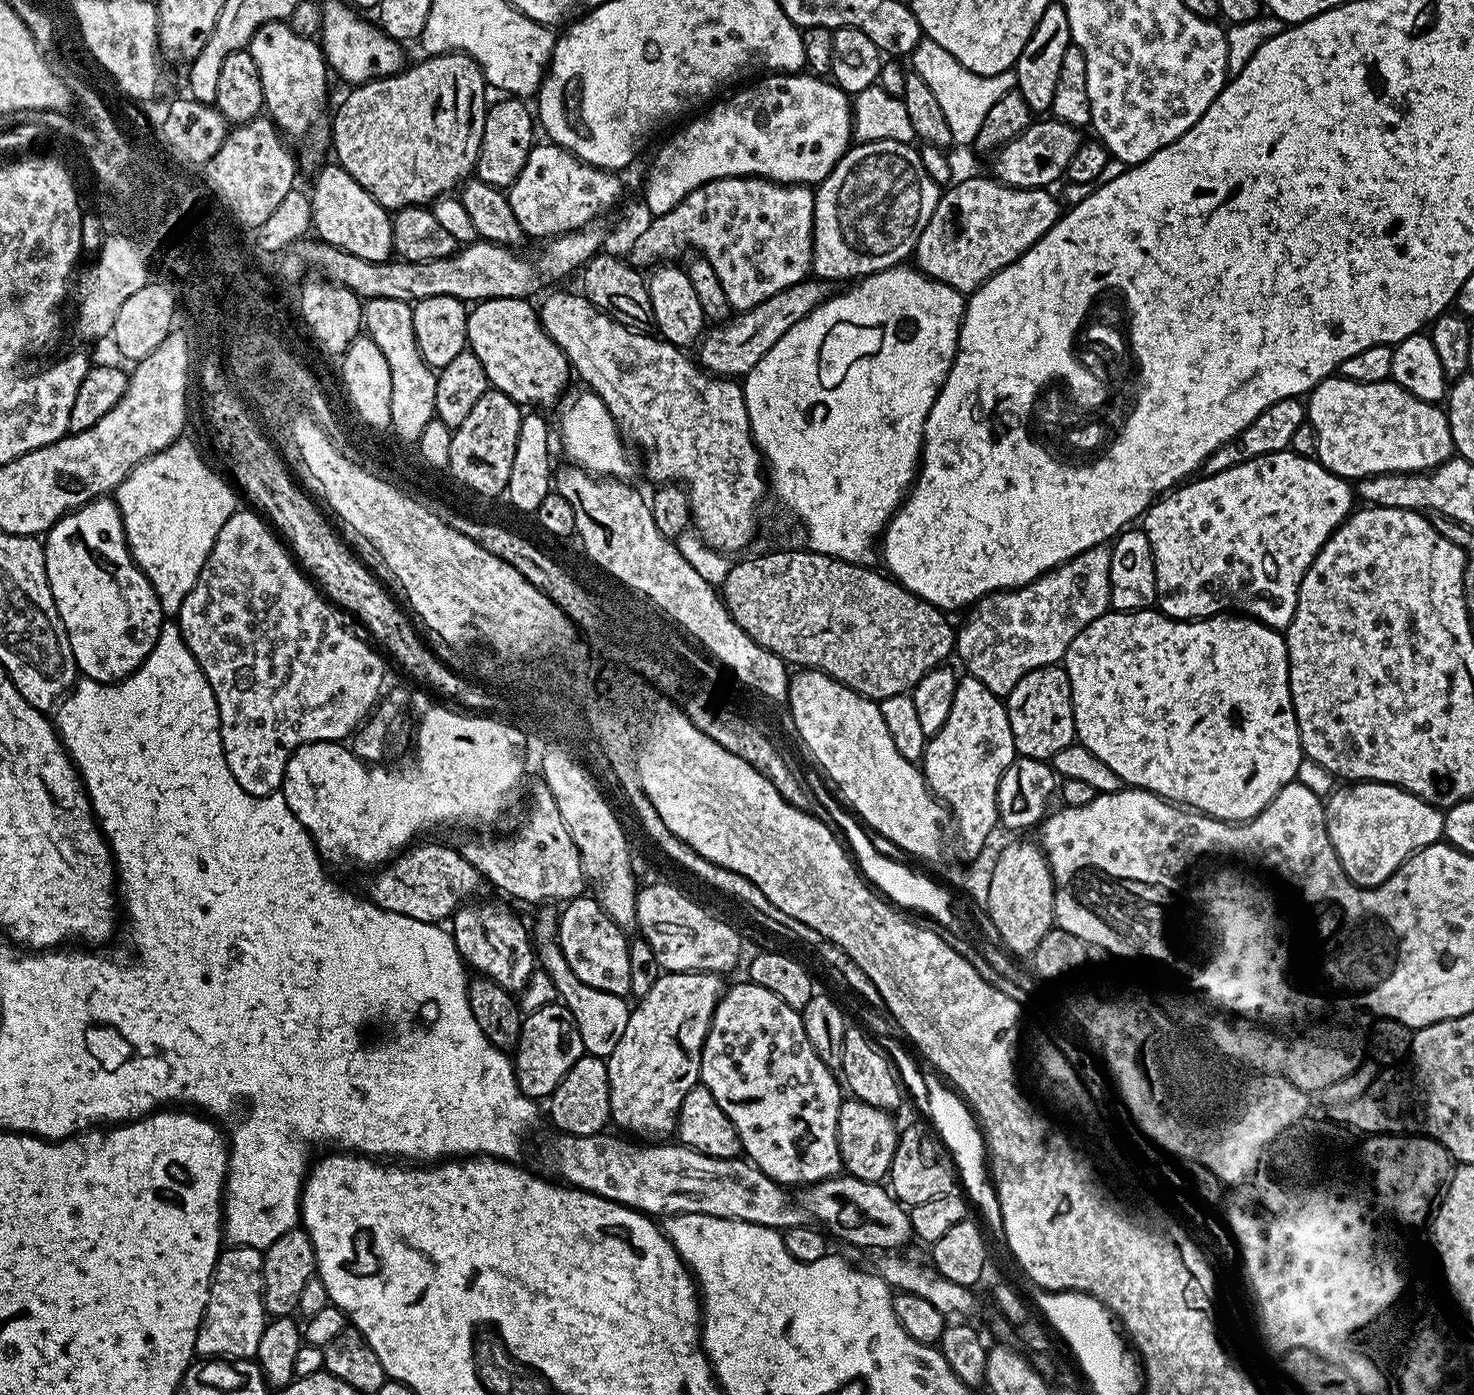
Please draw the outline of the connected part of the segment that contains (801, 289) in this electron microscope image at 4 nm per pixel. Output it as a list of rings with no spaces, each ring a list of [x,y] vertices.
[[[809,278],[794,286],[786,286],[786,290],[778,290],[778,294],[766,298],[766,302],[758,302],[758,306],[743,309],[723,324],[709,327],[698,344],[700,367],[725,378],[747,376],[749,370],[772,349],[774,342],[778,342],[778,338],[790,330],[790,326],[798,326],[802,318],[825,304],[833,294],[834,288],[829,281]]]

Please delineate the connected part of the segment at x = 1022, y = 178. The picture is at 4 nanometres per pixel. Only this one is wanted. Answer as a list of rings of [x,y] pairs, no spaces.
[[[1055,118],[1037,119],[1026,130],[1022,130],[1018,138],[995,153],[993,160],[996,161],[992,164],[991,175],[1010,188],[1048,188],[1059,176],[1063,177],[1067,173],[1070,158],[1074,158],[1081,143],[1081,129]]]

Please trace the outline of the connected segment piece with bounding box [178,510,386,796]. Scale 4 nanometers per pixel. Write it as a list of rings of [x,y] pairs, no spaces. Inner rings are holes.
[[[237,510],[219,531],[217,541],[214,542],[213,549],[210,550],[209,557],[198,574],[197,584],[186,594],[185,601],[182,602],[178,623],[186,646],[190,646],[190,654],[194,654],[202,674],[206,674],[206,682],[210,682],[210,690],[214,690],[220,715],[222,746],[226,754],[226,766],[230,766],[230,774],[234,774],[238,786],[242,786],[242,790],[246,790],[251,796],[270,796],[283,785],[286,766],[295,748],[323,740],[347,741],[375,709],[385,691],[386,683],[384,684],[383,658],[340,621],[341,613],[337,605],[325,599],[321,589],[305,575],[293,553],[282,543],[281,537],[255,511],[252,512]]]

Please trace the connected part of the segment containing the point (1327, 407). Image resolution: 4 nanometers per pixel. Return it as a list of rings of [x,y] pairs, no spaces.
[[[1339,374],[1327,376],[1317,388],[1307,393],[1306,420],[1314,426],[1314,434],[1318,434],[1315,459],[1335,476],[1342,476],[1349,482],[1387,472],[1426,472],[1454,456],[1447,411],[1440,404],[1414,398],[1414,394],[1402,390],[1402,386],[1390,378],[1382,382],[1354,382]]]

